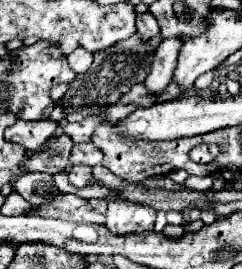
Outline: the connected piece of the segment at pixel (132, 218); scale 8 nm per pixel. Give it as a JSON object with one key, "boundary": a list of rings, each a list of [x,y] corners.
{"boundary":[[[108,203],[106,211],[106,229],[116,235],[142,233],[154,227],[156,211],[142,205],[126,205],[126,203]]]}

